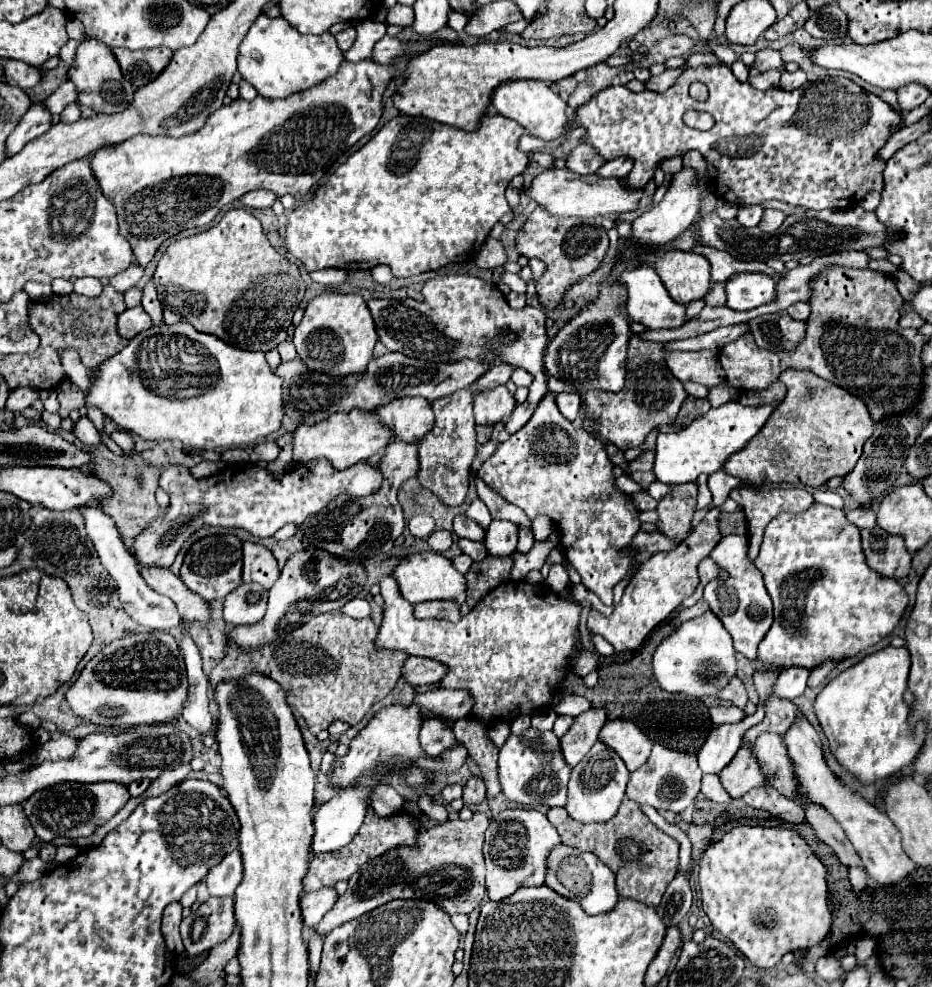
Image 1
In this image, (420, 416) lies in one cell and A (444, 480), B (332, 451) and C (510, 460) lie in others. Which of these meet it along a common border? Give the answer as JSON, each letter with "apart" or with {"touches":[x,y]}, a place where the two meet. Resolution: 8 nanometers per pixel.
{"A":{"touches":[433,422]},"B":{"touches":[385,424]},"C":"apart"}

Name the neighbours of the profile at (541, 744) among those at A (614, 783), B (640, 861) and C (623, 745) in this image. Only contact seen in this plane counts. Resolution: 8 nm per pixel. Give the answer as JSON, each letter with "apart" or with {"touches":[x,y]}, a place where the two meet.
{"A":{"touches":[567,787]},"B":{"touches":[557,806]},"C":"apart"}

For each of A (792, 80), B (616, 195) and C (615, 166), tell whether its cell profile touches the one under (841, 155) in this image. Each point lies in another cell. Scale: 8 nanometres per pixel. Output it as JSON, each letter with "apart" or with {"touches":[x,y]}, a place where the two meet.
{"A":{"touches":[793,88]},"B":{"touches":[630,187]},"C":{"touches":[629,159]}}

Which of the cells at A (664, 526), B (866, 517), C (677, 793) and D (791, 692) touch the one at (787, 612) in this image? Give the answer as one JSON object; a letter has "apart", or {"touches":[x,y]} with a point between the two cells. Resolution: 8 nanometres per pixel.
{"A":"apart","B":{"touches":[850,520]},"C":"apart","D":{"touches":[795,667]}}

